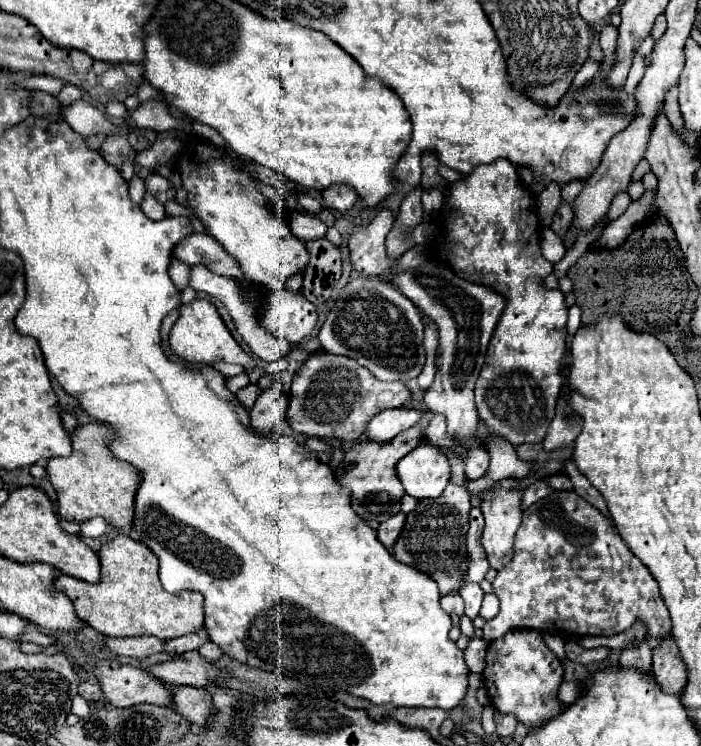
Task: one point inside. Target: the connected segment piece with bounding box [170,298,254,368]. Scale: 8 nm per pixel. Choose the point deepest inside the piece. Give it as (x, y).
(199, 335)

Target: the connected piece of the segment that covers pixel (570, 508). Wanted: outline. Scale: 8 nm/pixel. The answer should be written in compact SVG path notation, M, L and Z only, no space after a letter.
M556 490L528 506L516 532L512 552L512 562L498 570L498 576L492 582L494 594L500 600L500 612L492 620L486 620L482 628L482 638L486 642L492 642L504 632L518 628L540 632L574 632L580 636L612 636L628 630L636 620L642 620L648 628L648 636L656 640L664 638L672 628L668 608L660 598L658 584L650 570L644 568L644 564L630 552L616 528L610 526L610 520L594 510L592 504L586 504L586 500L582 500L576 492Z

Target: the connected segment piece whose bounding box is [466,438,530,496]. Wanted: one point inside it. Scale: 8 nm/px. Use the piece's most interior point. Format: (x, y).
(504, 463)

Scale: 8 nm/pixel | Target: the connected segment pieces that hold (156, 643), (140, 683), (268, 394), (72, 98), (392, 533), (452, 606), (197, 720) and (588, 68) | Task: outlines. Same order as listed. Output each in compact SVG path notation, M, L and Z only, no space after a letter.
M138 636L138 638L104 638L102 646L106 646L112 654L130 656L130 658L146 658L150 654L162 652L164 642L154 636Z
M100 660L98 678L106 700L118 708L142 702L172 706L170 686L162 680L156 680L156 676L140 666L120 664L118 660Z
M276 382L272 388L262 390L254 408L250 410L252 428L260 434L270 434L276 424L284 418L288 408L288 394L282 386L282 382Z
M66 84L66 86L62 88L62 92L58 94L60 108L62 108L62 106L66 106L66 104L76 102L76 100L80 100L80 98L82 98L82 90L80 90L78 86L72 86L72 84Z
M400 512L400 514L388 518L386 522L380 524L380 528L378 528L378 540L380 540L388 550L392 550L394 544L396 544L396 540L400 538L402 528L404 528L404 520L406 520L406 514Z
M444 594L444 596L440 596L440 604L442 604L442 608L450 614L450 612L456 612L458 616L462 616L462 612L464 612L464 602L462 602L462 598L458 596L458 594Z
M178 686L174 688L174 708L186 716L192 724L198 724L202 728L208 726L210 716L214 714L212 696L204 688L194 686Z
M586 60L584 66L576 74L576 78L572 82L572 88L580 88L582 84L586 84L598 72L598 68L600 68L600 62L598 60Z

